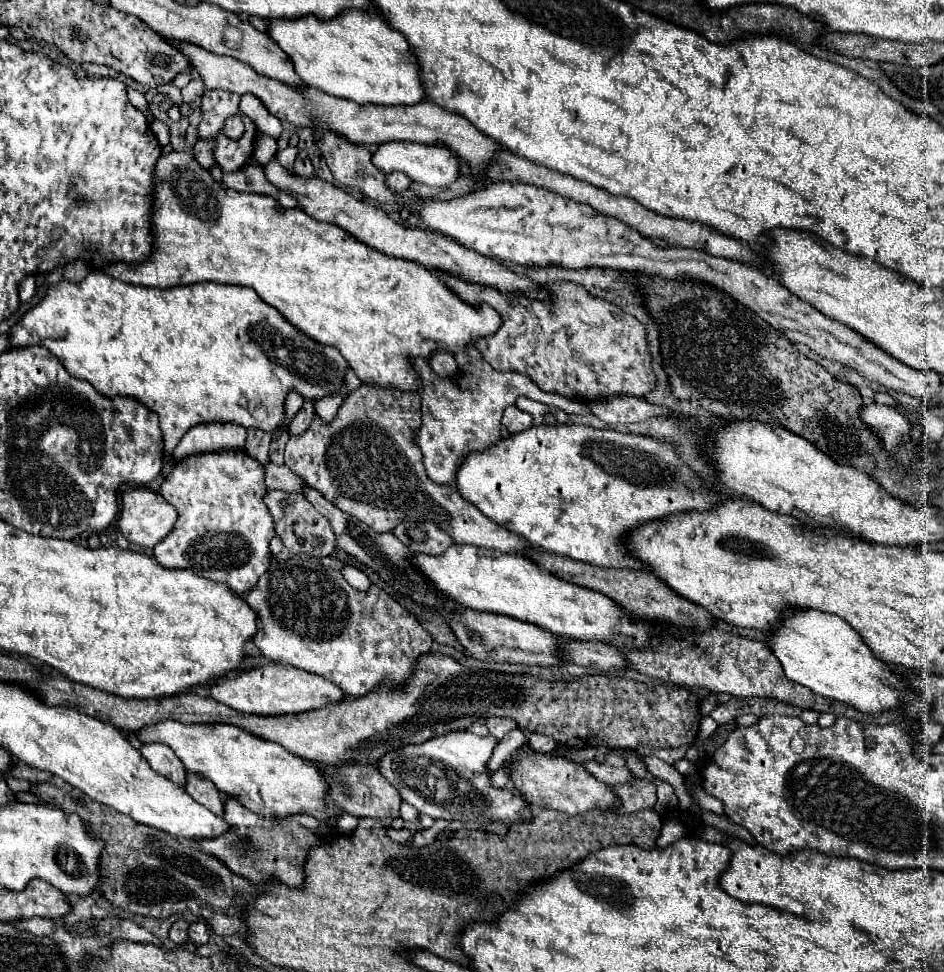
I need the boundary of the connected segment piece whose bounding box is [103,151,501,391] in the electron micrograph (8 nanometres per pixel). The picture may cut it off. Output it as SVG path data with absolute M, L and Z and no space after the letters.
M173 151L161 155L153 171L153 213L151 235L153 251L141 263L115 261L103 267L103 273L125 283L145 287L175 287L199 281L229 283L253 287L257 295L275 307L295 329L309 339L331 345L341 351L351 369L363 383L377 383L381 387L397 387L401 391L419 389L419 379L407 357L429 357L437 349L455 353L471 343L473 337L491 335L501 319L489 305L471 307L453 295L429 269L415 261L387 257L337 225L321 223L309 217L303 209L283 209L273 197L257 193L237 193L215 183L211 173L195 161L189 153Z

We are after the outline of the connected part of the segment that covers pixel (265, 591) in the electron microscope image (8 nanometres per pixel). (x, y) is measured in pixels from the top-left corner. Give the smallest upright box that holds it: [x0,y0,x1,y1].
[243,557,433,697]

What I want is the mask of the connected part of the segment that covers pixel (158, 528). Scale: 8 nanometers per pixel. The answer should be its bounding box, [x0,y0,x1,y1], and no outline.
[119,487,177,549]

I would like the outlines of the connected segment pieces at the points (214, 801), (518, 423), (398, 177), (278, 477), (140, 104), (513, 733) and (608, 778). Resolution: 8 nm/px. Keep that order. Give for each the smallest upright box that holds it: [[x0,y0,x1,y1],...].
[[185,771,223,815],[503,409,531,433],[385,173,411,193],[263,463,305,493],[127,89,151,119],[486,728,526,774],[581,753,631,785]]

